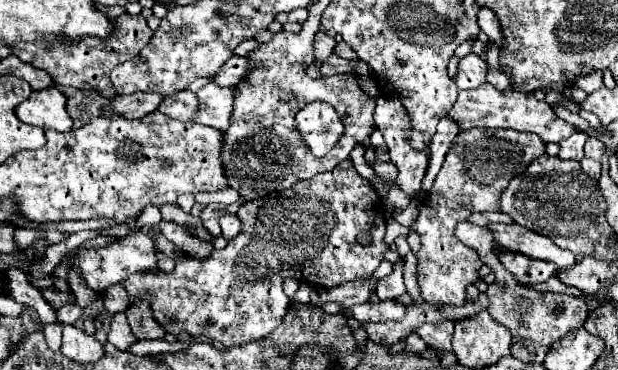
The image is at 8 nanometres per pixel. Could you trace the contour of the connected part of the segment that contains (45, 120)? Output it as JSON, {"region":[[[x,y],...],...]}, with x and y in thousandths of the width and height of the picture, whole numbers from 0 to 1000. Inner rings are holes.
{"region":[[[91,235],[52,246],[52,257],[26,289],[26,316],[42,338],[68,349],[117,349],[117,322],[107,305],[107,262]]]}

